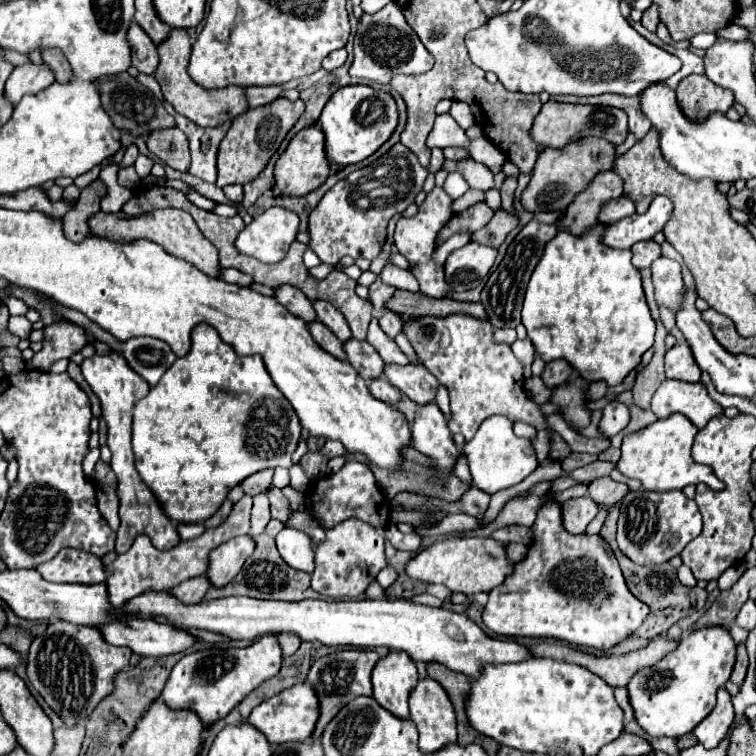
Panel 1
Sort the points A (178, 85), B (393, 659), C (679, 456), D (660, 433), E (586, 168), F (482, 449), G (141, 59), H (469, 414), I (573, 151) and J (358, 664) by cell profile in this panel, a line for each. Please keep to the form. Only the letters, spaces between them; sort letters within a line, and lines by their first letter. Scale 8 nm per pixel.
A
B
C D
E I
F
G
H
J

